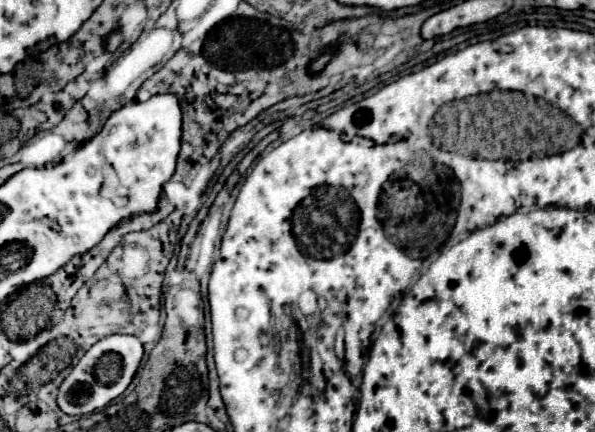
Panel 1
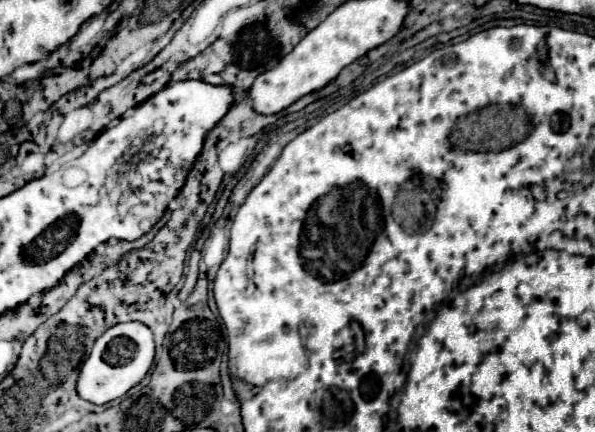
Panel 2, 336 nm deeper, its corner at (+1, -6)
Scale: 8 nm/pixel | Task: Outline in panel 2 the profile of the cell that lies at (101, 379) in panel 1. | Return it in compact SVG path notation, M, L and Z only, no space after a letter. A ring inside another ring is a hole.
M140 321L118 323L96 339L90 357L84 361L78 377L78 393L82 399L104 405L122 397L128 389L140 383L154 363L154 335Z

